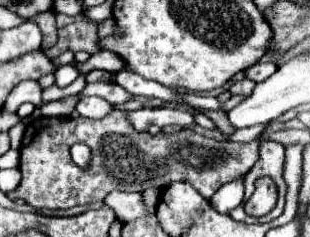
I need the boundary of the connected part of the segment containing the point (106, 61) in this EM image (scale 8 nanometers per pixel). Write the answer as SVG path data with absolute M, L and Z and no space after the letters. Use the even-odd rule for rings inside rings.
M108 50L98 52L84 63L78 63L73 60L71 64L78 68L78 72L80 72L80 74L88 73L94 69L102 69L110 73L116 73L125 67L125 63L119 55Z

